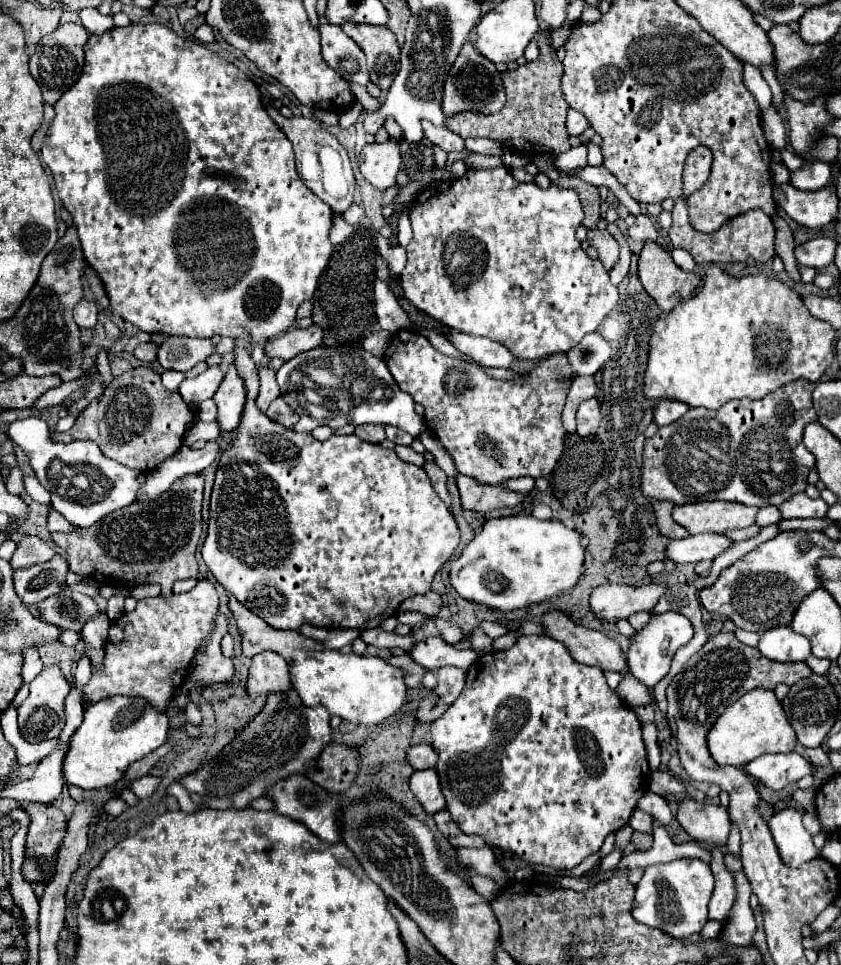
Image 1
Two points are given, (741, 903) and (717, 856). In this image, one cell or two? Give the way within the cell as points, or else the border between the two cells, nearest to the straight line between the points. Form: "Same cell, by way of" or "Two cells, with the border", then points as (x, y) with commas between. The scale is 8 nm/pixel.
Two cells, with the border (725, 852), (726, 868), (728, 869), (728, 872), (732, 874), (735, 880), (735, 900), (732, 909), (730, 910), (729, 918), (725, 921)

